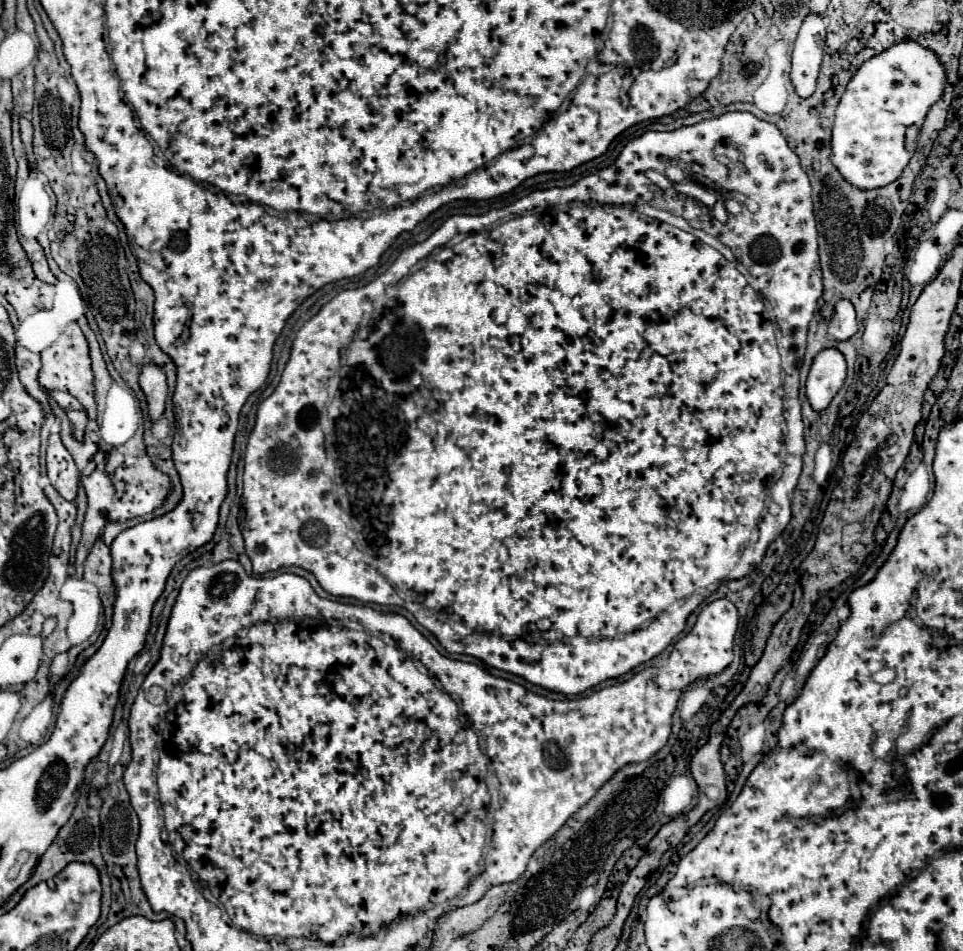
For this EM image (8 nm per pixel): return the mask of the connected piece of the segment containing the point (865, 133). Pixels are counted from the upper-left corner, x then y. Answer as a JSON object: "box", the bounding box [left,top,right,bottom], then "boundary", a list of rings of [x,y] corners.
{"box":[831,39,947,189],"boundary":[[[903,39],[867,59],[851,77],[835,111],[831,161],[845,181],[859,189],[875,189],[895,181],[909,163],[923,119],[947,85],[945,67],[933,49]]]}

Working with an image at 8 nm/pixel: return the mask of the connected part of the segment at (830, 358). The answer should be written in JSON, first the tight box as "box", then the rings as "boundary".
{"box":[807,347,845,411],"boundary":[[[829,347],[815,355],[807,377],[807,399],[813,409],[823,411],[845,383],[845,357],[839,349]]]}

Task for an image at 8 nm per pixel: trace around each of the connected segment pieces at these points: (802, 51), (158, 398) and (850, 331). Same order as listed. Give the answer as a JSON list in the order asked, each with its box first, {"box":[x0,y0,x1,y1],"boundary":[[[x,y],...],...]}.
[{"box":[791,13,825,97],"boundary":[[[809,13],[799,29],[795,49],[793,49],[793,69],[791,81],[801,97],[809,97],[815,91],[815,81],[819,75],[821,55],[825,47],[825,21],[821,15]]]},{"box":[139,365,167,423],"boundary":[[[145,365],[139,375],[139,385],[147,399],[149,419],[155,423],[163,415],[165,399],[167,399],[167,379],[163,369],[157,365]]]},{"box":[829,299,857,339],"boundary":[[[841,299],[835,303],[835,313],[829,321],[829,335],[833,339],[849,339],[857,333],[857,319],[855,319],[855,307],[849,299]]]}]

